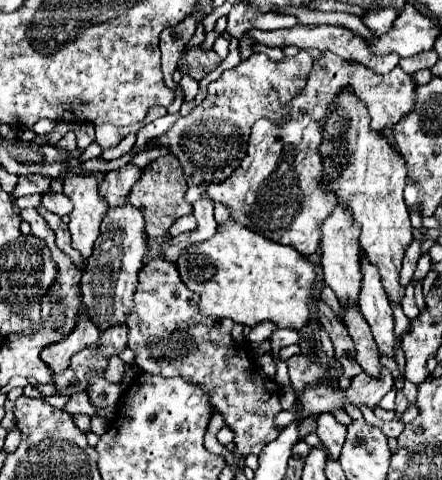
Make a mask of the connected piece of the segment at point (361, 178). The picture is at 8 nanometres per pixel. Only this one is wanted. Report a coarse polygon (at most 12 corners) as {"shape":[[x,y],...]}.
{"shape":[[350,89],[324,121],[324,177],[390,303],[414,229],[406,163]]}

